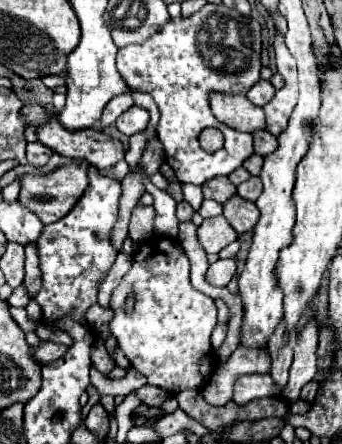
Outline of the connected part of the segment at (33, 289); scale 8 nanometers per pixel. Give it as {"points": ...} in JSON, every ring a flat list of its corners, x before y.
{"points":[[24,245,26,249,26,277,24,277,24,285,28,289,28,293,34,297,40,289,40,269,38,269,38,251,36,245]]}

